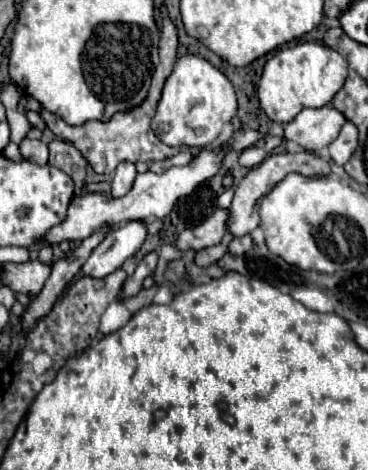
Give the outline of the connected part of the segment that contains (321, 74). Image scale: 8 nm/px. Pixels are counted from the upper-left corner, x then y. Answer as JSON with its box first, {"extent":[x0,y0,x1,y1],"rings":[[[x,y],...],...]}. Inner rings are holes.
{"extent":[258,42,348,122],"rings":[[[300,42],[292,48],[282,48],[278,50],[266,64],[264,64],[264,72],[262,78],[258,82],[258,100],[260,100],[260,108],[266,112],[266,116],[274,122],[290,122],[302,108],[320,108],[326,106],[334,94],[342,88],[344,80],[348,76],[348,62],[344,60],[344,56],[340,56],[336,50],[320,44],[320,42]]]}

